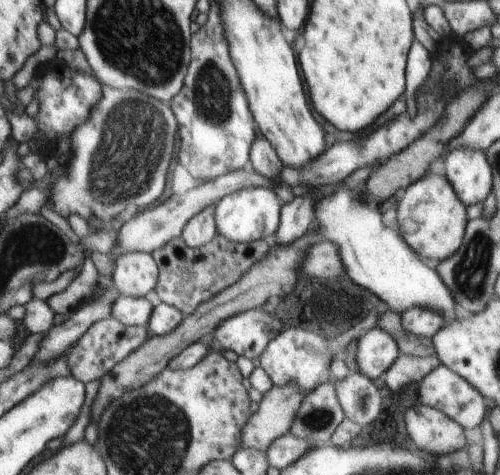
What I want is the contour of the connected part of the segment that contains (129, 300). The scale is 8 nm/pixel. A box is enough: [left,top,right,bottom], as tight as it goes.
[112,294,154,327]

